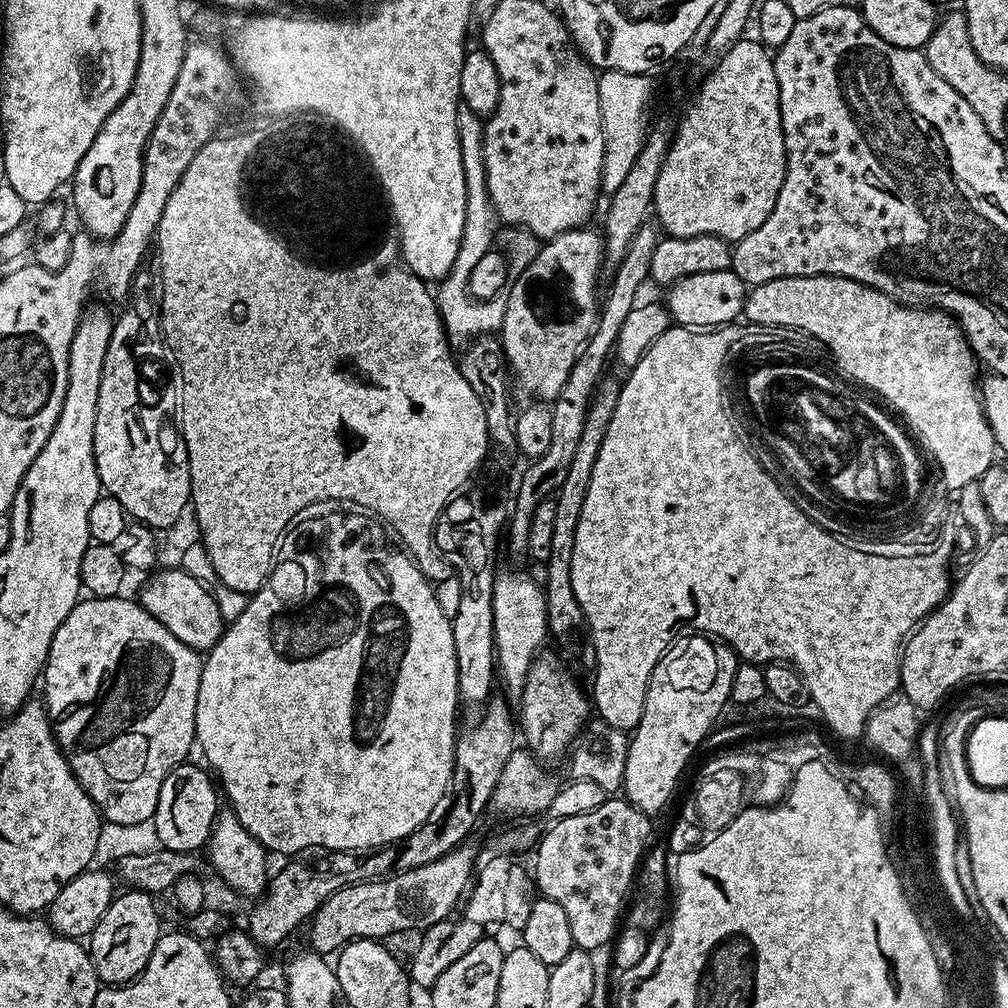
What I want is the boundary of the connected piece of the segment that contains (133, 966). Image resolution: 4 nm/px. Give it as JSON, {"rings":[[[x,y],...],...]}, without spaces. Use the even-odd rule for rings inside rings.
{"rings":[[[124,890],[121,896],[119,893],[113,899],[106,914],[102,914],[86,944],[101,985],[129,984],[138,974],[142,974],[146,962],[150,962],[150,954],[154,954],[154,946],[162,935],[160,912],[152,900],[155,900],[153,893]]]}

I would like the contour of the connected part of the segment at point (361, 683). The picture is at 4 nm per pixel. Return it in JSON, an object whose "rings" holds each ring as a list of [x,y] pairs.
{"rings":[[[356,510],[348,511],[352,512],[320,512],[317,516],[309,518],[308,536],[312,540],[317,540],[317,544],[306,545],[304,556],[298,557],[297,560],[284,560],[281,564],[279,561],[273,567],[268,576],[268,581],[257,592],[251,593],[243,614],[237,620],[231,621],[225,627],[224,633],[220,635],[220,641],[208,649],[203,657],[200,669],[198,706],[196,707],[196,744],[198,748],[204,751],[204,756],[208,759],[209,765],[207,764],[207,767],[218,777],[218,784],[223,795],[224,792],[228,795],[228,800],[232,803],[229,804],[231,811],[236,813],[237,818],[246,826],[246,830],[250,830],[250,834],[254,834],[254,838],[258,838],[258,842],[264,849],[272,854],[281,852],[284,858],[292,858],[297,854],[307,853],[304,852],[307,848],[329,852],[371,852],[374,848],[385,848],[388,844],[399,844],[410,834],[414,834],[414,830],[418,830],[418,826],[422,826],[422,822],[426,822],[426,818],[430,818],[430,812],[434,810],[434,806],[438,806],[438,802],[448,790],[448,785],[452,783],[454,750],[456,749],[458,735],[456,708],[458,709],[460,704],[460,691],[458,690],[458,658],[454,654],[454,634],[452,633],[451,619],[442,610],[442,606],[438,606],[433,581],[424,577],[422,570],[418,570],[418,566],[403,547],[397,546],[395,543],[392,545],[388,541],[389,533],[386,531],[385,525],[371,515],[361,514]]]}

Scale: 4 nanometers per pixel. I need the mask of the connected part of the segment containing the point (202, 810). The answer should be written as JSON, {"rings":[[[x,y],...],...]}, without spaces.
{"rings":[[[185,762],[174,770],[170,770],[170,774],[166,774],[166,782],[162,782],[162,790],[158,794],[158,806],[154,819],[160,847],[168,848],[171,852],[196,852],[203,849],[207,845],[218,815],[217,785],[203,767],[200,769],[198,765],[192,763]]]}

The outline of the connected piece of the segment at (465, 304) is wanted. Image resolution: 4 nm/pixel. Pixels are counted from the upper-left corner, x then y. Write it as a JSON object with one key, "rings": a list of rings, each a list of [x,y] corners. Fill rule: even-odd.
{"rings":[[[463,102],[458,106],[456,115],[458,122],[458,142],[462,150],[462,170],[466,174],[466,226],[462,226],[462,242],[458,246],[458,258],[454,258],[454,266],[448,275],[438,284],[438,303],[440,317],[444,319],[444,330],[453,345],[464,346],[480,336],[487,336],[499,329],[504,320],[504,300],[476,300],[468,292],[468,279],[474,274],[474,266],[482,262],[482,254],[493,251],[492,224],[494,213],[488,197],[486,186],[486,170],[482,158],[482,142],[484,141],[484,120],[470,110]]]}

